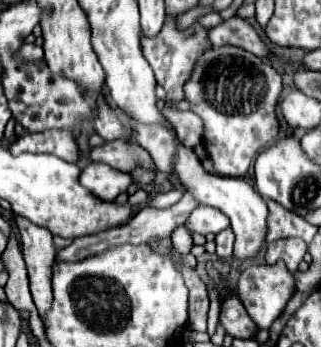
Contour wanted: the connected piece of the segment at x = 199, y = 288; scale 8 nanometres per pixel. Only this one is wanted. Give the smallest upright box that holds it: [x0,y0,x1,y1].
[182,267,210,331]

